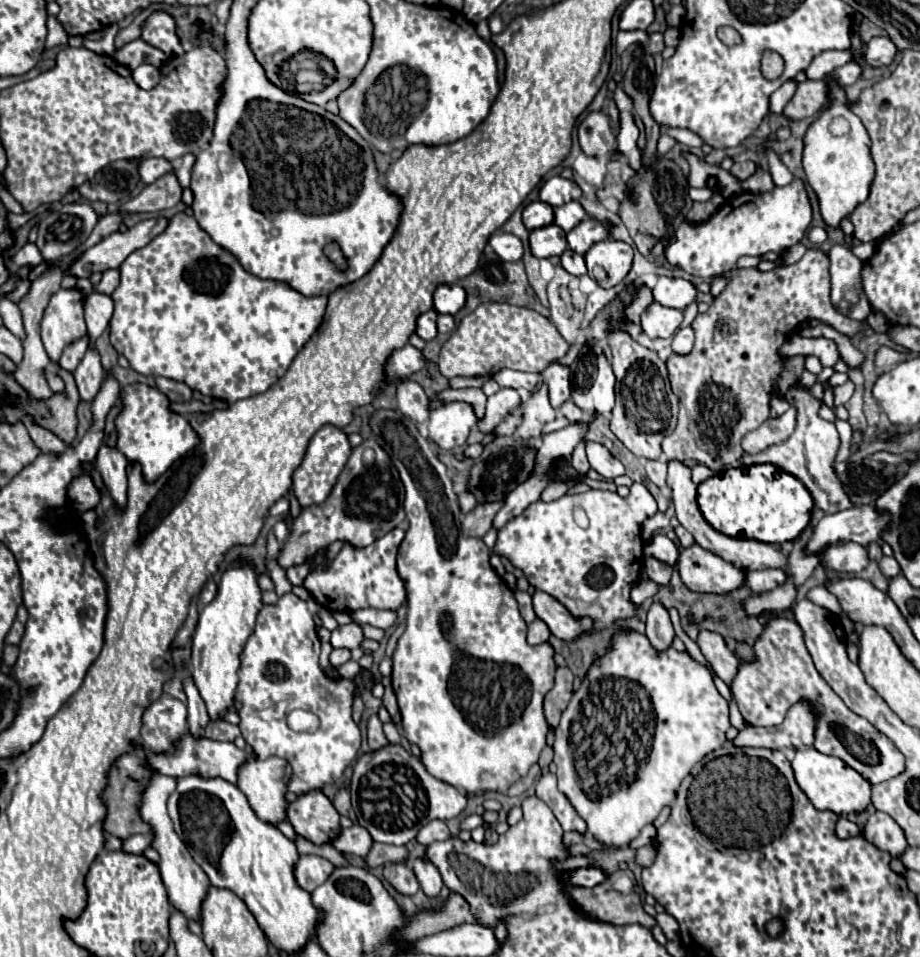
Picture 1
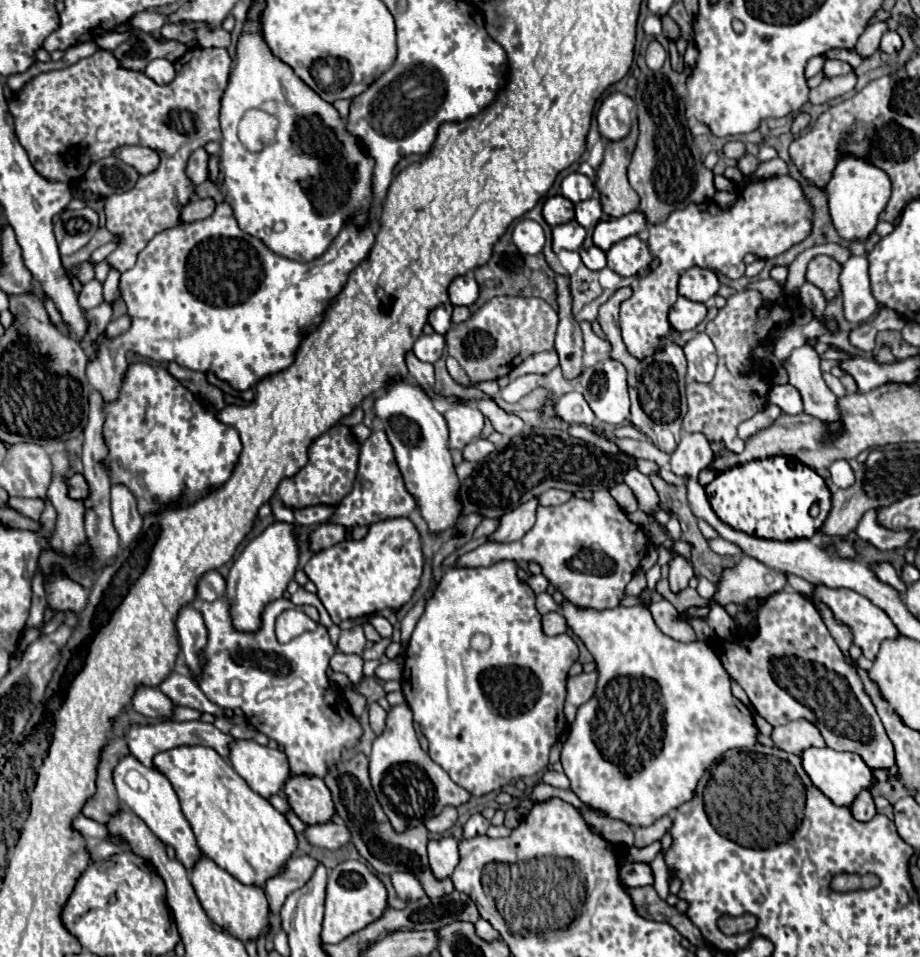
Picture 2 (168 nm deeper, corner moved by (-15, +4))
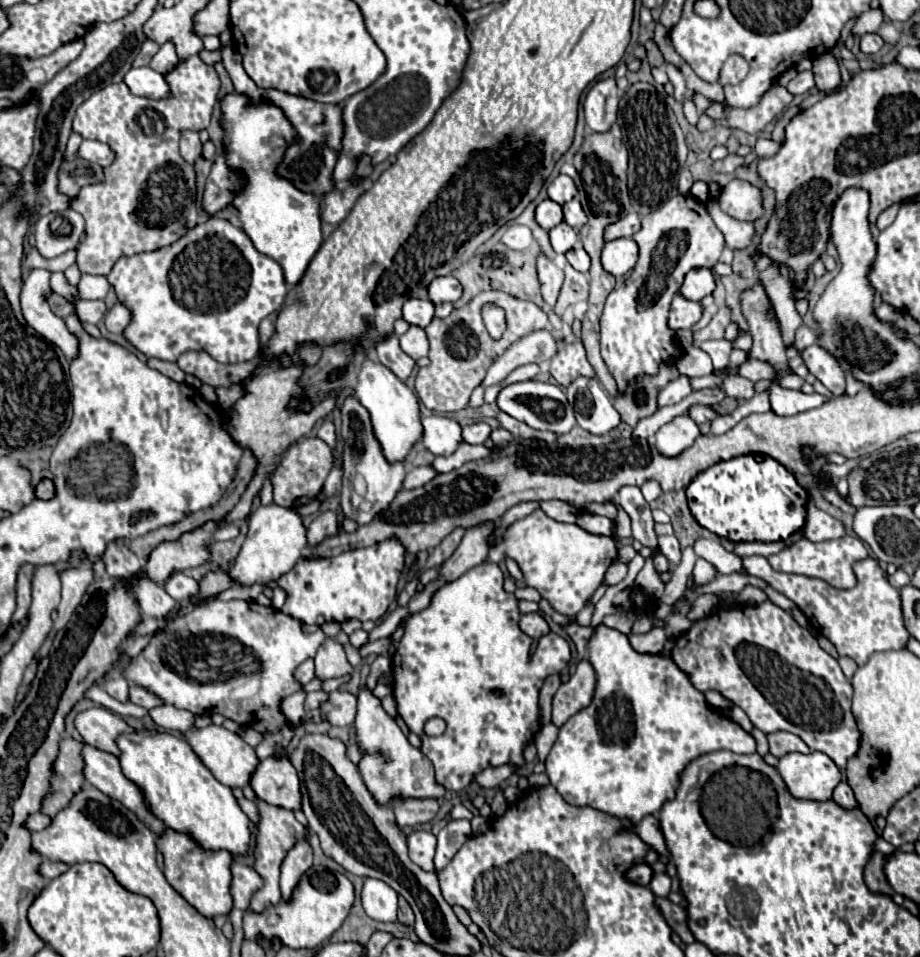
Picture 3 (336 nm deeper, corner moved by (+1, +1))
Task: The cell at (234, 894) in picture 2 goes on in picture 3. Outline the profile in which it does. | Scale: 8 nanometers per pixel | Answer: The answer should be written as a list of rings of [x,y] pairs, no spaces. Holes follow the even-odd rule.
[[[166,828],[164,836],[156,840],[158,850],[164,854],[164,876],[172,884],[172,888],[200,912],[204,918],[214,920],[216,916],[230,914],[232,910],[232,894],[228,888],[232,886],[232,854],[226,850],[206,852],[196,846],[190,836],[174,832]]]

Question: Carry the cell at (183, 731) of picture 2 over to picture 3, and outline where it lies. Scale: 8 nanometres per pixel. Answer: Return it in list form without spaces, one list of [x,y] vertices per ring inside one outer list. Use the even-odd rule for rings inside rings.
[[[90,708],[80,712],[76,716],[76,728],[86,744],[114,756],[120,756],[120,748],[116,748],[116,736],[134,732],[132,726],[128,726],[118,714],[106,708]]]

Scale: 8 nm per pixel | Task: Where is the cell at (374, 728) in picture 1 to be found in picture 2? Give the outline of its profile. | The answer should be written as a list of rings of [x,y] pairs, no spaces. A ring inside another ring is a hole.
[[[368,703],[368,713],[370,713],[370,727],[376,735],[380,735],[380,729],[384,729],[386,721],[386,711],[378,703]]]

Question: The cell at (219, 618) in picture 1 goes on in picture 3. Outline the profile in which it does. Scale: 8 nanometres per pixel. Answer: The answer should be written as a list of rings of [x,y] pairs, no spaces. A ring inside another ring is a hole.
[[[278,504],[260,506],[250,514],[248,520],[248,536],[232,562],[232,580],[238,586],[252,586],[252,584],[268,584],[278,580],[282,574],[290,572],[296,560],[304,554],[306,548],[306,530],[302,526],[302,518],[296,510],[282,508]]]

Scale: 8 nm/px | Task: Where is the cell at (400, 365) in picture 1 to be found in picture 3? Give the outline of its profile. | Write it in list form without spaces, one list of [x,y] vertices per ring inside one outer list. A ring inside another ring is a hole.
[[[410,326],[406,334],[400,336],[400,348],[412,358],[412,360],[420,360],[424,356],[428,356],[428,338],[426,332],[418,326]]]

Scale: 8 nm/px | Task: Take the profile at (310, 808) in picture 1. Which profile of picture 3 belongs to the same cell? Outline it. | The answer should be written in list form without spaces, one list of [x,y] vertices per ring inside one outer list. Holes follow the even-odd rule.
[[[270,756],[260,760],[250,784],[260,800],[292,812],[300,810],[300,778],[288,758]]]

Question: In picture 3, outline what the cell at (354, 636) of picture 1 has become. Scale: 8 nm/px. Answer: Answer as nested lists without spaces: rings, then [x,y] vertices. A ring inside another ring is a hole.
[[[326,638],[322,642],[318,654],[314,656],[314,664],[316,664],[316,676],[322,680],[338,678],[352,672],[352,666],[346,660],[344,646],[334,638]]]

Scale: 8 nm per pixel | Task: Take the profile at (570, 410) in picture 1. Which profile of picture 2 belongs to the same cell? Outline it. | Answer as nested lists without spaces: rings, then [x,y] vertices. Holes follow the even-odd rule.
[[[576,391],[558,397],[558,399],[554,401],[552,409],[554,409],[554,415],[560,417],[562,421],[566,421],[566,423],[592,425],[594,419],[596,419],[594,413],[592,413],[592,409],[588,407],[586,399],[584,399],[580,393],[576,393]]]

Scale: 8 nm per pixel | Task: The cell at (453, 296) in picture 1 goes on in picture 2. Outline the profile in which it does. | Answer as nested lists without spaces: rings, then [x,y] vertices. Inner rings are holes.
[[[470,275],[456,277],[450,283],[450,287],[448,287],[448,295],[450,295],[452,305],[466,305],[466,307],[470,307],[478,299],[478,283]]]

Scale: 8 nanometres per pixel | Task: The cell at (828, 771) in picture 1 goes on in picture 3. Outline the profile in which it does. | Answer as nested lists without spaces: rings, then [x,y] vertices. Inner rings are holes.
[[[822,752],[786,754],[780,758],[778,772],[794,798],[818,802],[830,800],[836,784],[842,780],[840,768]]]

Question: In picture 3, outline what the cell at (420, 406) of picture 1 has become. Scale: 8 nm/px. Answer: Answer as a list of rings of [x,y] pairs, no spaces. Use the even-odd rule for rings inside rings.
[[[388,336],[382,342],[378,342],[376,344],[376,354],[378,354],[380,364],[390,368],[404,382],[406,382],[406,378],[412,374],[412,370],[416,366],[416,362],[410,356],[406,356],[402,352],[402,348],[398,346],[398,336]]]

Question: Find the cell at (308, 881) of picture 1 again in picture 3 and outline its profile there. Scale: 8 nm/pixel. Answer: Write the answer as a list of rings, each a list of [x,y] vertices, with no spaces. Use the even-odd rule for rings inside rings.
[[[234,858],[234,862],[232,862],[232,898],[234,898],[234,908],[248,910],[250,898],[262,886],[264,886],[264,878],[252,868],[252,864],[248,860]]]

